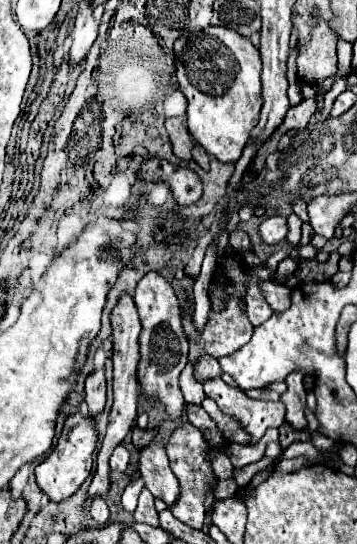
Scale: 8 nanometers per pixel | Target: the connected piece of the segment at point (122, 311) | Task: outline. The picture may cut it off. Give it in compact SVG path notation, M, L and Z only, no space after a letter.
M122 294L118 298L118 304L114 306L112 314L110 314L110 322L112 322L112 342L114 342L114 406L110 412L110 424L108 424L108 432L102 440L102 448L98 452L98 464L96 464L96 472L92 476L92 484L88 488L88 494L94 496L102 496L108 492L110 486L110 466L108 466L108 458L112 454L112 450L122 444L122 440L126 438L126 434L132 430L136 414L138 414L138 396L140 396L140 382L138 382L138 362L140 362L140 318L138 318L138 310L136 304L132 300L132 296Z

